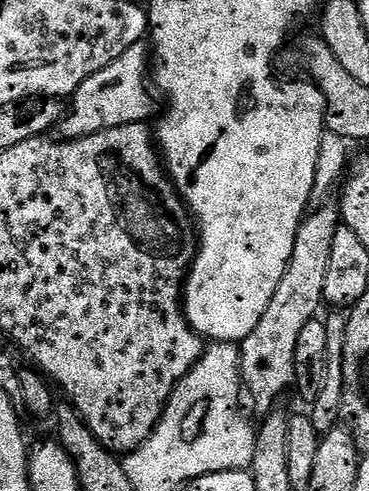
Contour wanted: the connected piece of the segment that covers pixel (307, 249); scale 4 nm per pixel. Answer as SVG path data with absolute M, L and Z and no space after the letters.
M337 206L322 207L319 211L311 210L303 218L292 245L292 257L286 262L284 277L264 309L264 317L248 337L240 344L242 353L242 386L245 394L250 394L254 407L266 413L275 406L274 403L294 382L294 358L296 341L304 325L312 321L318 310L324 307L324 276L328 273L328 256L332 253L332 237L340 226L340 211Z

